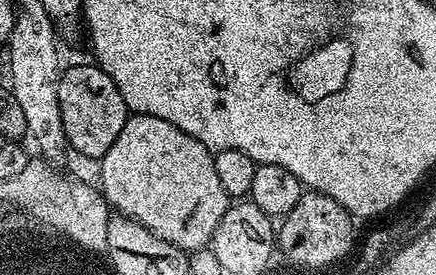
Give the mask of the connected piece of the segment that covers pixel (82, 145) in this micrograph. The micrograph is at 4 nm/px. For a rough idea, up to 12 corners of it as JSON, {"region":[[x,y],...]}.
{"region":[[97,65],[67,66],[58,97],[67,144],[101,160],[126,102]]}

